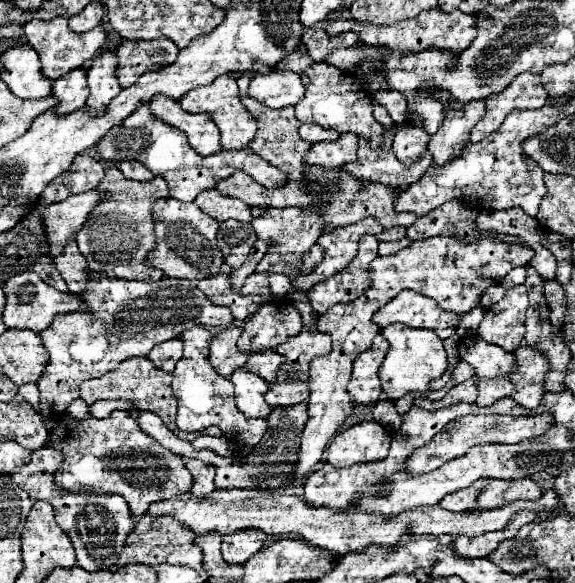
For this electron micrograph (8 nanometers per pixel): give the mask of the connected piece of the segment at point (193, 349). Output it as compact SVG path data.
M192 327L180 335L184 341L184 355L178 361L174 369L172 389L178 399L178 417L176 425L182 431L202 431L210 425L218 425L226 439L238 443L238 445L258 445L262 435L266 433L266 421L264 419L246 419L234 399L234 391L228 389L228 379L218 375L210 361L208 361L208 347L212 341L212 335L204 327Z

